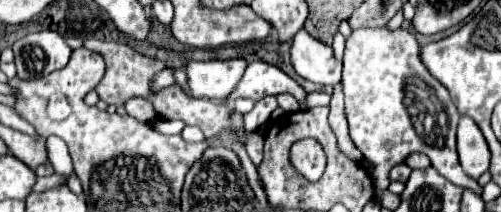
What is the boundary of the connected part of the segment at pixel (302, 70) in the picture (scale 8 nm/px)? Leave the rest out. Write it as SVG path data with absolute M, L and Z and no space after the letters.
M300 30L292 40L292 66L310 82L334 86L342 76L342 62L334 56L332 46L314 40L306 30Z

